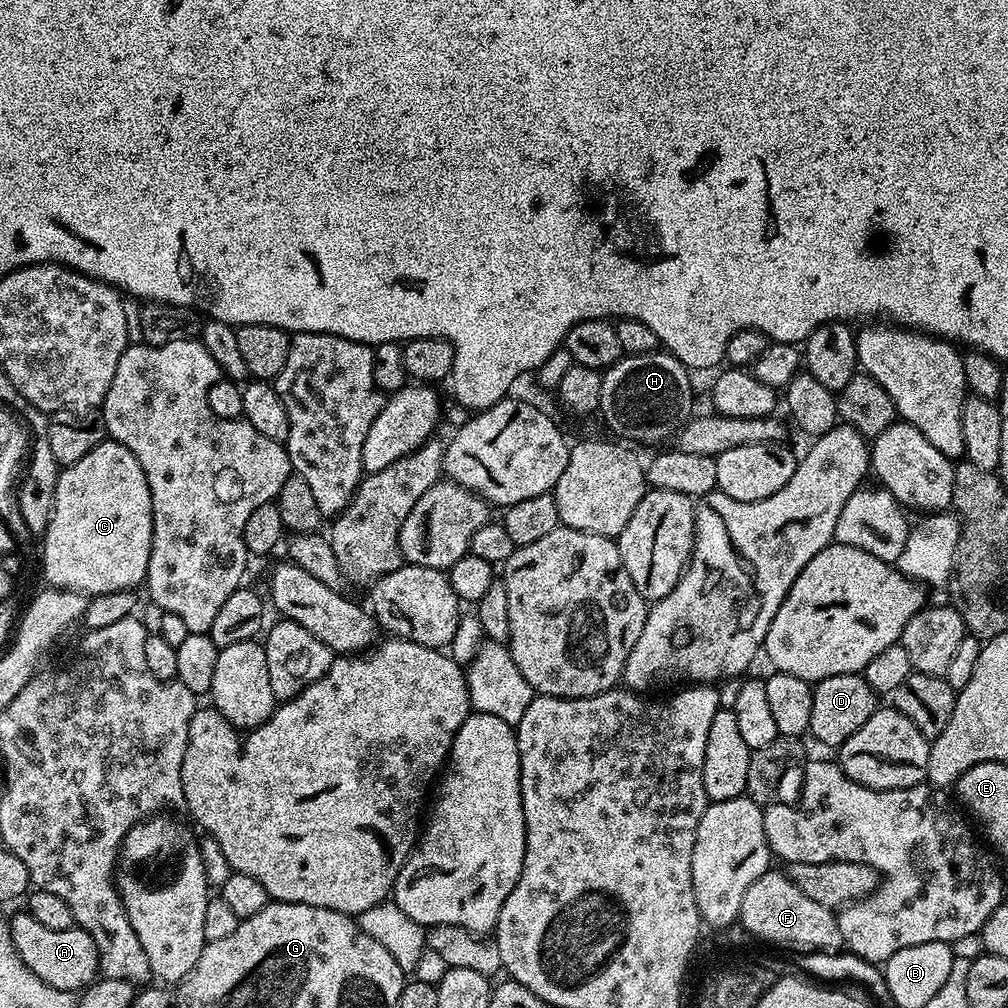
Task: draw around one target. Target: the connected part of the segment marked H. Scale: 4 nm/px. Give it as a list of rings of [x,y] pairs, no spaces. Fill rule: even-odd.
[[[667,350],[625,355],[611,368],[603,369],[599,419],[604,419],[613,437],[633,445],[671,441],[693,411],[688,376],[689,369]]]

